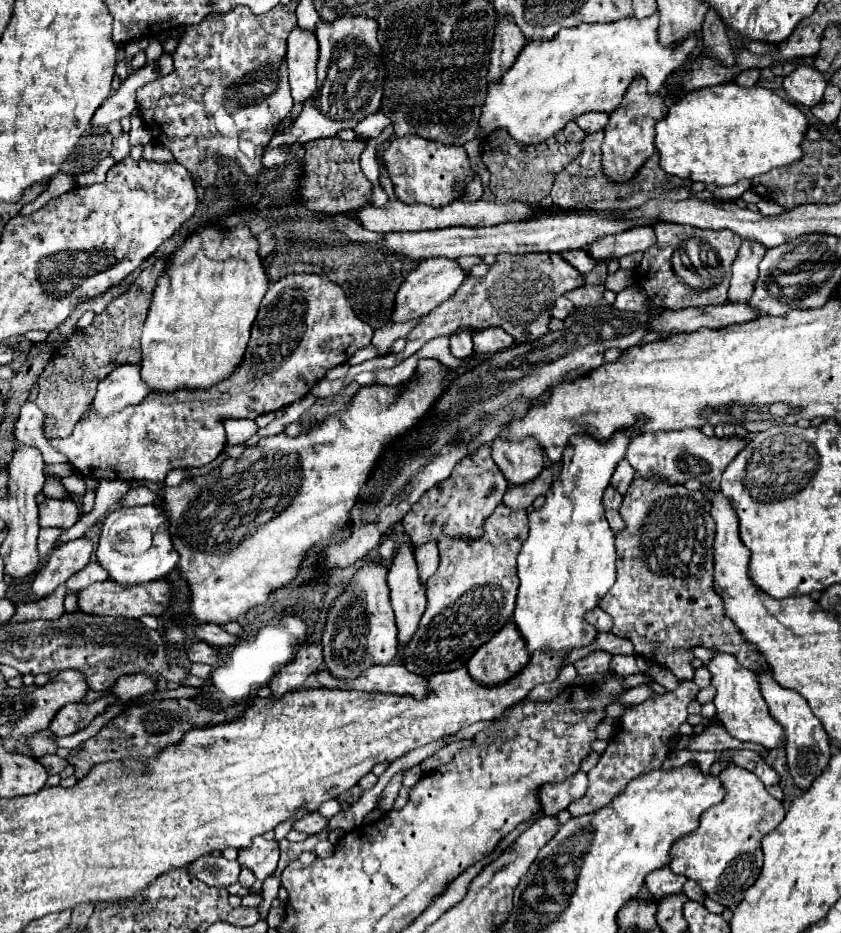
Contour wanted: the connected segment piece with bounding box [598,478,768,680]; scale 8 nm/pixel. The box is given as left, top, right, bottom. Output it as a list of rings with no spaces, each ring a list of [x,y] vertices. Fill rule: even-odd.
[[[636,478],[632,480],[632,484],[624,494],[620,516],[626,522],[626,526],[620,534],[616,534],[618,580],[608,590],[604,600],[600,600],[598,604],[614,620],[612,634],[628,638],[634,644],[636,654],[646,656],[650,662],[670,668],[678,680],[694,678],[694,668],[692,668],[694,654],[690,652],[694,646],[718,648],[720,652],[732,654],[738,658],[740,664],[744,664],[754,672],[768,670],[768,664],[762,660],[762,654],[756,650],[756,646],[742,640],[742,632],[724,614],[724,604],[720,596],[714,592],[714,580],[712,580],[714,520],[710,516],[708,498],[702,492],[686,490],[684,486],[656,484],[644,478]]]

